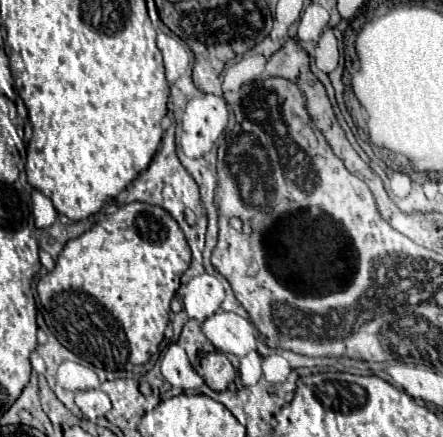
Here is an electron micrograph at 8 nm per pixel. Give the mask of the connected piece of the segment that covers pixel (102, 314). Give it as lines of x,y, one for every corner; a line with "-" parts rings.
140,201
122,205
80,237
70,239
60,251
56,267
38,281
36,291
44,321
56,339
80,359
106,371
130,371
134,365
144,365
158,351
164,329
170,323
170,301
188,265
190,247
176,219
166,209

